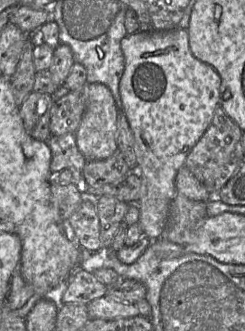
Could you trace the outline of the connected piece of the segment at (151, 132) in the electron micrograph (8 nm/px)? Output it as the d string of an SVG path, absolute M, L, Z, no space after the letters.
M185 29L169 31L138 31L121 40L125 67L119 83L123 111L136 141L138 171L142 179L142 197L137 202L139 223L152 241L160 239L165 230L169 206L177 194L175 177L186 158L209 127L215 109L220 105L221 77L209 64L195 58L190 51L189 36Z

